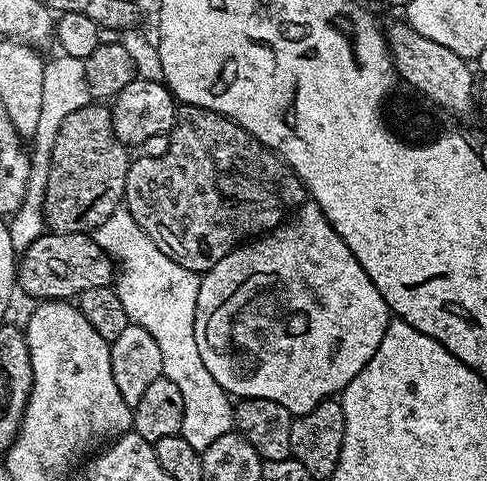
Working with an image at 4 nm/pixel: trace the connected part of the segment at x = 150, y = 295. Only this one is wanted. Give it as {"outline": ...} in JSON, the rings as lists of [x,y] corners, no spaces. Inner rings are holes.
{"outline":[[[124,207],[116,209],[107,223],[93,230],[92,237],[119,266],[115,290],[130,322],[143,327],[151,339],[159,343],[159,355],[163,355],[162,374],[179,386],[185,416],[181,424],[181,437],[196,449],[203,451],[211,447],[219,435],[234,428],[234,402],[230,394],[219,387],[219,383],[215,383],[215,375],[207,371],[203,355],[199,355],[199,343],[195,343],[195,307],[199,299],[201,277],[175,263],[175,259],[163,255],[147,231],[135,223],[129,210]]]}

